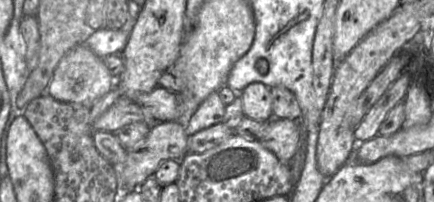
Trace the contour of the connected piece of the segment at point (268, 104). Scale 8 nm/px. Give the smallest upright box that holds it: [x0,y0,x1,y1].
[241,82,273,121]

